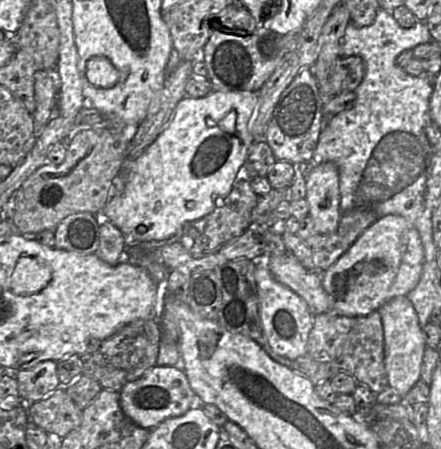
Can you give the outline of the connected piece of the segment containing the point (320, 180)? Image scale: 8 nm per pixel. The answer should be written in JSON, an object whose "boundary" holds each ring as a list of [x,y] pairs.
{"boundary":[[[323,162],[313,167],[306,180],[308,215],[320,235],[337,230],[340,211],[339,174],[332,162]]]}

